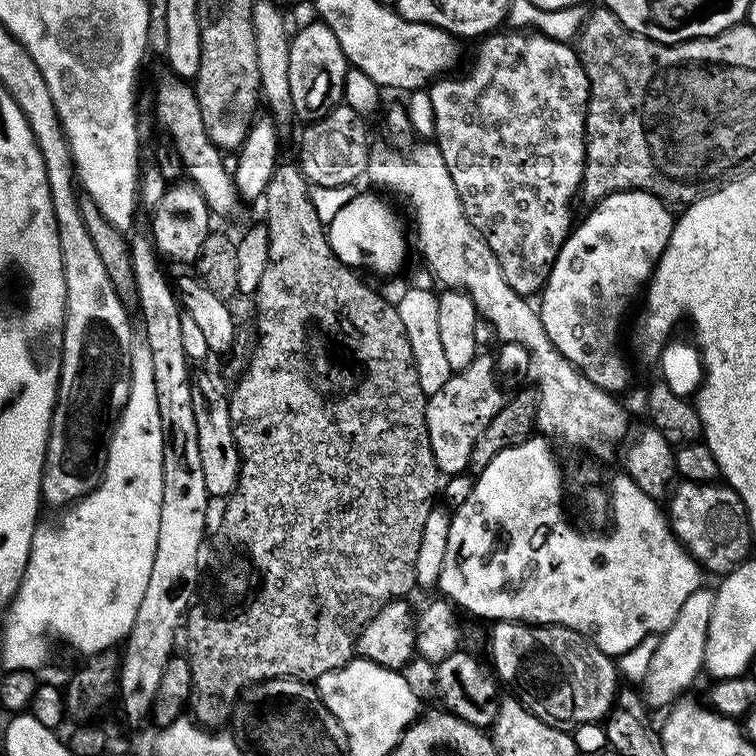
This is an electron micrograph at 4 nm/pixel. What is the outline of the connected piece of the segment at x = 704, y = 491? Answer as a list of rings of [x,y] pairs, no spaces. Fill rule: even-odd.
[[[680,482],[676,493],[666,504],[668,523],[677,540],[687,548],[689,554],[700,563],[701,569],[719,574],[733,572],[749,559],[754,534],[748,525],[748,512],[739,494],[727,483],[693,484]]]

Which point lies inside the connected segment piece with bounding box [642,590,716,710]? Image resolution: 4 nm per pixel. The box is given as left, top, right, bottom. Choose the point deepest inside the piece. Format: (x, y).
(679, 655)

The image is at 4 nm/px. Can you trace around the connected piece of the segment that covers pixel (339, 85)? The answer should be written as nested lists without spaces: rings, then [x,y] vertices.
[[[322,22],[315,23],[301,23],[289,42],[290,97],[295,119],[303,122],[321,120],[330,108],[335,108],[343,101],[344,83],[350,67],[330,26]]]

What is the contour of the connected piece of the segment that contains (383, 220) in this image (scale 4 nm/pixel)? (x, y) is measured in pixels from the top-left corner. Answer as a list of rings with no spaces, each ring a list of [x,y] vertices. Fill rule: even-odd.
[[[359,194],[338,210],[326,226],[328,244],[333,254],[353,270],[369,268],[388,276],[404,264],[404,232],[396,216],[380,201],[376,194]]]

